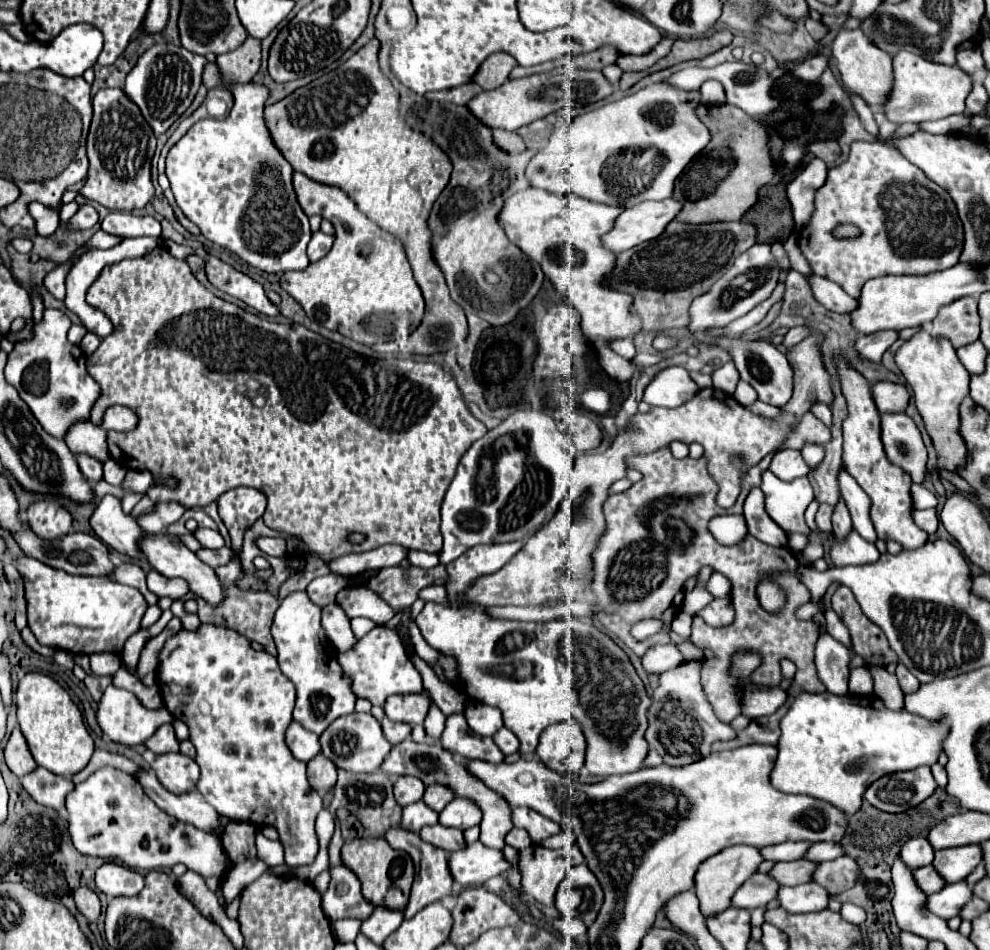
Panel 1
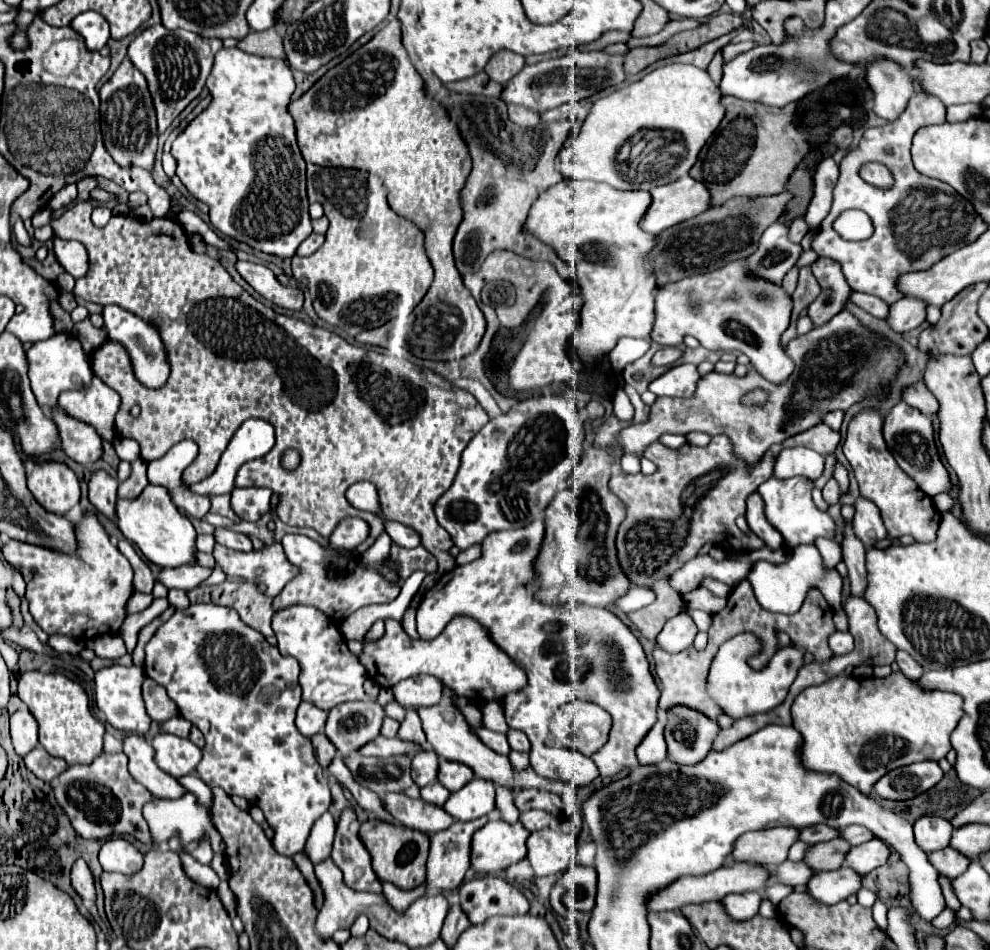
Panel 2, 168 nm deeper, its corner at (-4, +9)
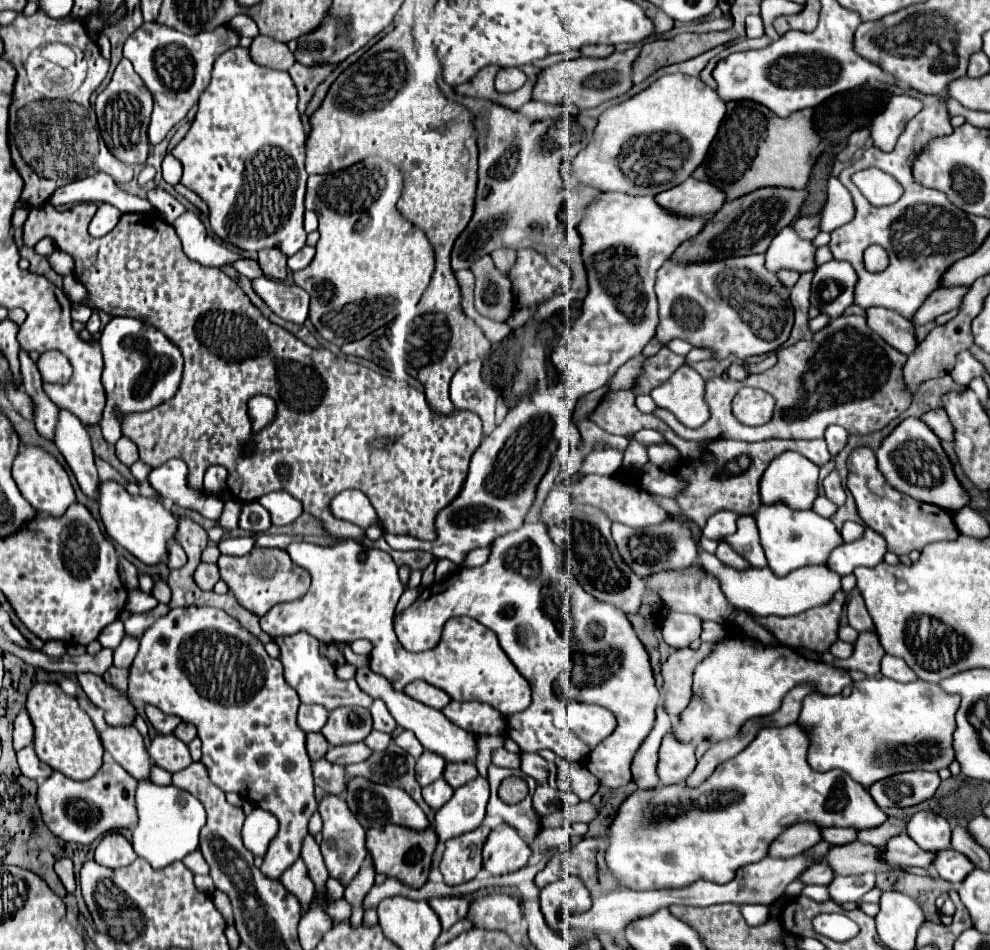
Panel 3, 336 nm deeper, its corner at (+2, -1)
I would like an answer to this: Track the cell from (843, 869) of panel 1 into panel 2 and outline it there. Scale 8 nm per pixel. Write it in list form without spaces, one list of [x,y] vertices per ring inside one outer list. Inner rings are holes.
[[[872,839],[872,841],[866,841],[864,845],[852,847],[850,853],[846,855],[844,865],[852,867],[860,875],[866,875],[866,873],[874,871],[876,867],[884,865],[888,861],[888,857],[890,857],[888,843],[882,839]]]

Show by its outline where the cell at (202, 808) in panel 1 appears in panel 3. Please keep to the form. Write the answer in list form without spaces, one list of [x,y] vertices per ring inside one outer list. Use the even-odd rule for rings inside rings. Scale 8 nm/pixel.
[[[108,727],[102,733],[102,743],[114,761],[118,761],[136,781],[150,779],[152,761],[136,727]]]

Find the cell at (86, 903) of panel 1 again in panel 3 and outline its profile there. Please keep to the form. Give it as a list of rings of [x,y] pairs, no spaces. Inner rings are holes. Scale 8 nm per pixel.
[[[66,857],[58,859],[56,861],[56,873],[58,873],[62,885],[66,887],[66,891],[74,893],[74,889],[76,889],[76,877],[74,877],[74,865],[72,865],[72,861],[66,859]]]

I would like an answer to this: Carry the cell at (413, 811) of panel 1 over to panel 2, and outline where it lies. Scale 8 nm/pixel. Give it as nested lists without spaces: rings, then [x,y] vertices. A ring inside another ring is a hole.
[[[438,781],[426,785],[420,793],[422,793],[422,799],[424,799],[424,801],[430,801],[430,803],[434,803],[434,805],[438,805],[438,807],[442,807],[444,801],[450,797],[450,791],[448,791],[444,785],[440,785]]]

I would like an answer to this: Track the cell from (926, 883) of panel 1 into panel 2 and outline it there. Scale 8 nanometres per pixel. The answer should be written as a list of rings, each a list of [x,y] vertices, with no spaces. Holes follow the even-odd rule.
[[[950,847],[928,853],[928,859],[936,867],[938,873],[942,873],[942,875],[946,875],[950,879],[962,875],[970,865],[968,857],[962,857],[962,853],[958,853],[956,849],[950,849]]]

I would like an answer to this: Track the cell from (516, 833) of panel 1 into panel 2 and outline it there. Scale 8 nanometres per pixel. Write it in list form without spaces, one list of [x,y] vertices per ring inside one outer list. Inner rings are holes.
[[[530,809],[530,811],[524,811],[520,815],[520,821],[522,825],[528,829],[528,831],[536,831],[536,829],[544,829],[552,823],[552,815],[546,813],[546,811],[538,811],[538,809]]]

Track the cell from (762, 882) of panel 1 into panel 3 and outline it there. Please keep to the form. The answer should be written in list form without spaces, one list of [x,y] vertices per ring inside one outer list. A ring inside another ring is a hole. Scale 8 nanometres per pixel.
[[[814,863],[812,867],[808,867],[800,877],[798,881],[804,883],[804,885],[828,885],[832,881],[834,873],[828,865],[824,863]]]

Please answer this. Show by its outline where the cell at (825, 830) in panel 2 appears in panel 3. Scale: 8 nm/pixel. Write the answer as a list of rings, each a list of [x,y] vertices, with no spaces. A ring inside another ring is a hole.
[[[830,827],[830,829],[820,829],[822,841],[828,841],[830,845],[846,845],[856,839],[856,831],[850,831],[850,827]]]

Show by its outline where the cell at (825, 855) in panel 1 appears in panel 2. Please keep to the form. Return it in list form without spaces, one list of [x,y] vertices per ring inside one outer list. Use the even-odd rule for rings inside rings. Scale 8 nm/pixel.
[[[850,825],[842,831],[842,837],[850,843],[850,845],[862,845],[870,839],[874,839],[874,833],[870,833],[870,829],[862,827],[862,825]]]

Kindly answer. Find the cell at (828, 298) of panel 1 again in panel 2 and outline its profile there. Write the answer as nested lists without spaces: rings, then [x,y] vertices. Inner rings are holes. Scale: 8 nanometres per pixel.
[[[852,293],[850,301],[856,303],[858,307],[862,307],[864,311],[868,311],[870,315],[878,317],[878,319],[886,319],[886,313],[890,311],[890,305],[874,295],[866,295],[866,293]]]

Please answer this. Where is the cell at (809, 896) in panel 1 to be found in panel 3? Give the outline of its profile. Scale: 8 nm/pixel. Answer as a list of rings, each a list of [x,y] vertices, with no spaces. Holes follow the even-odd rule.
[[[862,873],[862,875],[850,875],[850,877],[834,877],[828,885],[830,899],[838,905],[854,901],[858,903],[864,893],[868,893],[874,887],[874,873]]]

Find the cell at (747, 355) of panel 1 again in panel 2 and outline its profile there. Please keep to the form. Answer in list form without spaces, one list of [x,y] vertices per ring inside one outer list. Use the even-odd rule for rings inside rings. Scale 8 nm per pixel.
[[[744,259],[732,261],[722,269],[658,287],[652,341],[678,347],[686,335],[692,335],[710,351],[740,351],[748,355],[750,365],[756,367],[762,377],[772,383],[782,383],[794,371],[794,363],[780,345],[780,337],[790,325],[790,313],[792,297],[782,285],[750,277]]]

